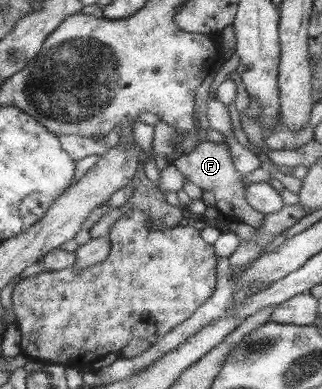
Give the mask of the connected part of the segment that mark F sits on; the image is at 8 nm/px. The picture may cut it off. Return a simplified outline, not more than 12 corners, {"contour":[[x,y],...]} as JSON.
{"contour":[[201,142],[174,165],[219,213],[257,229],[267,216],[248,201],[230,147]]}

